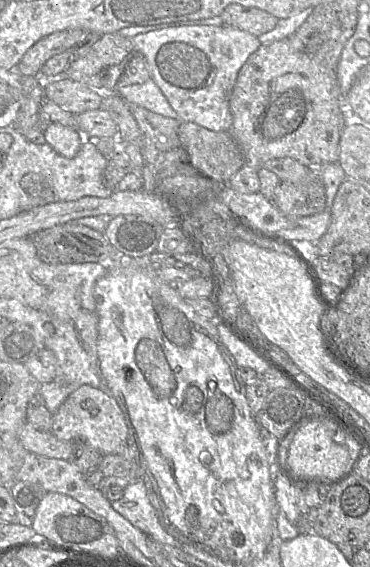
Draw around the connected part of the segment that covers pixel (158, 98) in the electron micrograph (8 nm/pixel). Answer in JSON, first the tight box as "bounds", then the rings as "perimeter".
{"bounds":[118,78,180,120],"perimeter":[[[152,78],[142,84],[121,87],[118,94],[128,103],[133,103],[164,117],[180,120],[167,98]]]}

